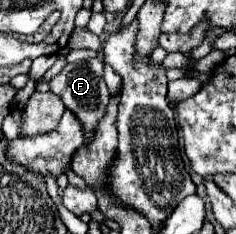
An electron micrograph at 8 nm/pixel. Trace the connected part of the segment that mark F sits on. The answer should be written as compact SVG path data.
M89 59L89 61L77 61L67 65L59 75L55 75L51 81L51 91L59 95L69 111L77 115L77 119L83 123L85 129L85 141L93 137L93 127L97 119L105 113L105 103L109 103L109 89L103 81L103 61L101 59Z

